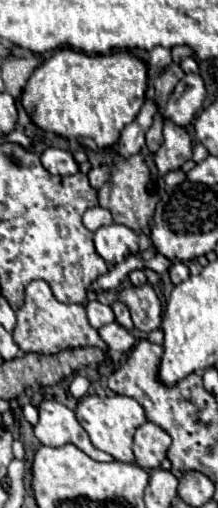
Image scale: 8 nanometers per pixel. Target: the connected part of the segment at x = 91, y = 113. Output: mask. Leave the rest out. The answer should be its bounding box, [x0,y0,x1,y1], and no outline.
[22,49,148,149]

